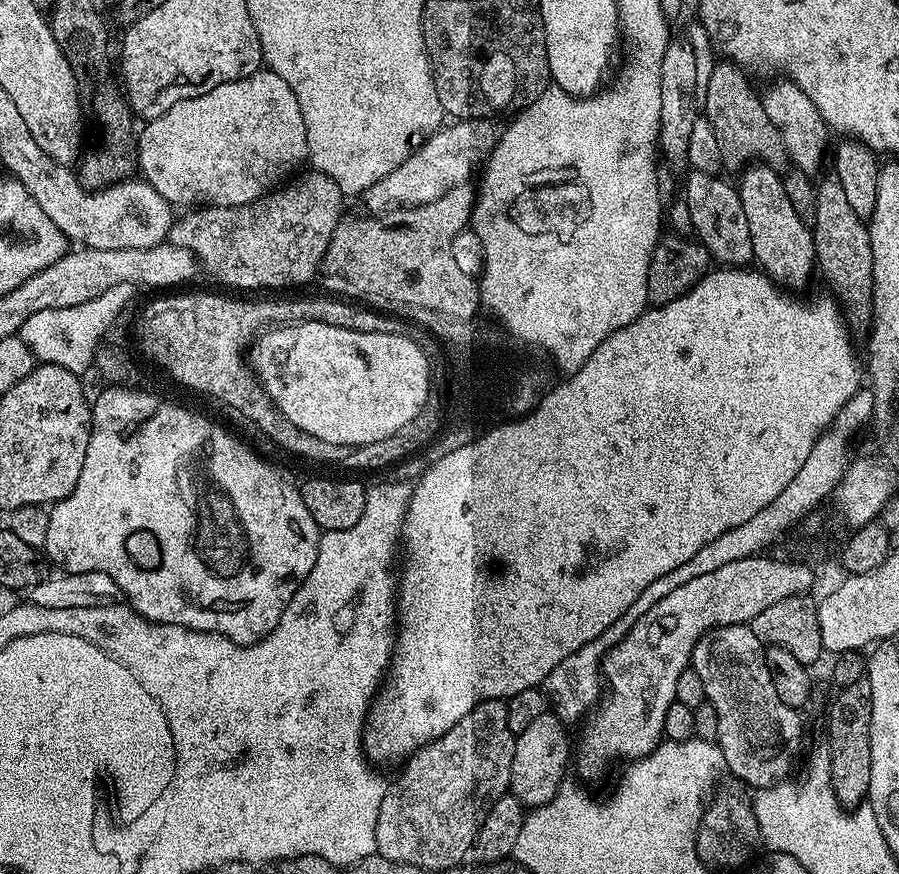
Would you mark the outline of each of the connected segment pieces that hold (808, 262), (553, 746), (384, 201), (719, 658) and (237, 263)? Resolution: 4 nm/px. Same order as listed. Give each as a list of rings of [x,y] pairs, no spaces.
[[[752,162],[739,176],[738,191],[750,226],[753,261],[759,271],[766,273],[774,283],[789,289],[802,287],[811,278],[812,272],[814,276],[817,271],[816,251],[811,227],[798,218],[794,206],[790,206],[790,198],[786,198],[781,173],[766,163]]]
[[[555,711],[543,712],[532,725],[526,726],[516,736],[514,762],[510,766],[511,795],[517,796],[525,809],[541,808],[550,798],[554,798],[560,785],[565,783],[564,767],[568,764],[568,732],[563,720]]]
[[[488,118],[478,120],[456,120],[455,122],[445,123],[436,129],[431,136],[425,139],[401,164],[397,164],[395,170],[386,174],[381,180],[371,181],[362,193],[362,201],[369,208],[369,213],[384,214],[380,212],[392,212],[397,208],[416,208],[420,204],[429,204],[442,194],[459,189],[463,180],[468,180],[472,176],[472,171],[479,169],[487,161],[495,148],[498,139],[498,128],[492,125],[493,121]]]
[[[748,624],[711,628],[694,646],[690,665],[698,678],[702,678],[705,701],[712,704],[718,714],[718,738],[715,743],[720,745],[720,752],[724,756],[724,768],[732,771],[742,783],[749,784],[752,790],[769,788],[791,773],[788,771],[792,768],[792,759],[800,748],[800,735],[804,732],[804,724],[800,721],[801,713],[786,706],[786,702],[778,698],[778,690],[774,690],[764,650],[765,645],[761,644]]]
[[[308,170],[305,176],[299,176],[249,204],[196,206],[185,211],[188,213],[181,220],[180,217],[173,219],[167,243],[190,250],[203,271],[205,268],[218,283],[229,284],[232,288],[296,288],[314,279],[316,271],[321,271],[330,238],[342,223],[340,211],[344,208],[346,196],[338,182],[326,174]]]

